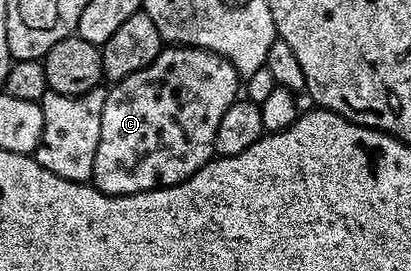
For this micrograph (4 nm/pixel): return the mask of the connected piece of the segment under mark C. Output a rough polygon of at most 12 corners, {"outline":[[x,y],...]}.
{"outline":[[164,46],[101,109],[93,185],[183,183],[241,91],[224,55]]}

